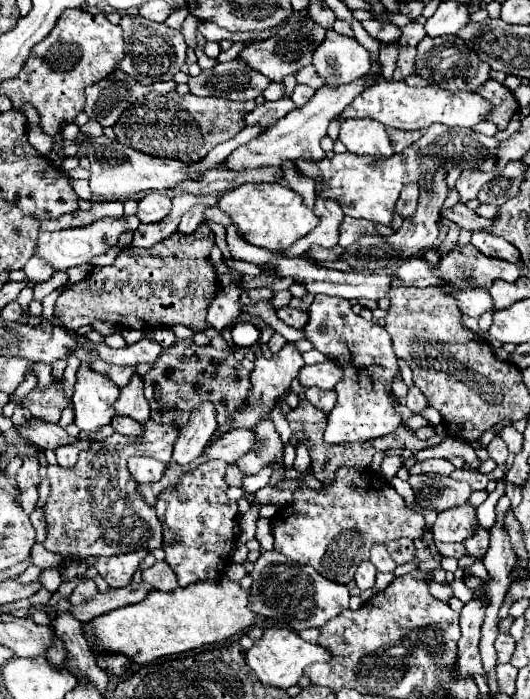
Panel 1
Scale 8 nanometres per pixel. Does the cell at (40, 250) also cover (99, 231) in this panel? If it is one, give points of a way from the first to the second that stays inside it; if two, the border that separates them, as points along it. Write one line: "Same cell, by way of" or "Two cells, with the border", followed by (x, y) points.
Same cell, by way of (69, 236)

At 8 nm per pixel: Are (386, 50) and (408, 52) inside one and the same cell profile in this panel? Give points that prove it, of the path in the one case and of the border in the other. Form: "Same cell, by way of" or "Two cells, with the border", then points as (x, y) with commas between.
Two cells, with the border (393, 80), (395, 67), (397, 66), (397, 59), (399, 58), (400, 53), (398, 44)

